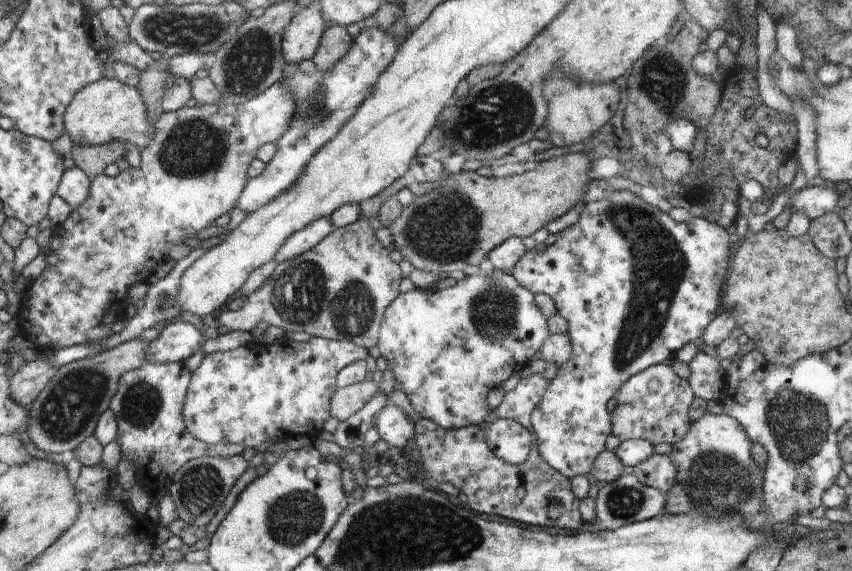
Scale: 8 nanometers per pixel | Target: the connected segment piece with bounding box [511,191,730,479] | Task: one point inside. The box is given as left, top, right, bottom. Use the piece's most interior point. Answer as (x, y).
(635, 287)

